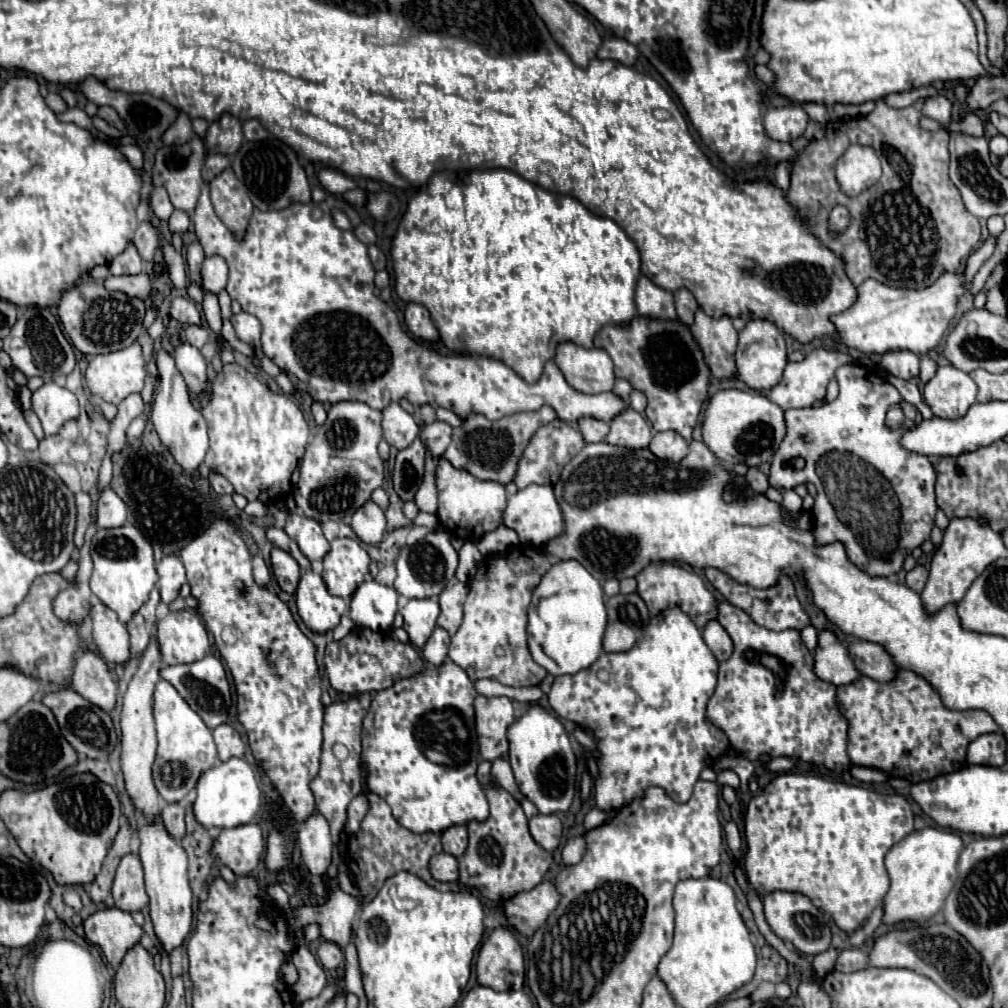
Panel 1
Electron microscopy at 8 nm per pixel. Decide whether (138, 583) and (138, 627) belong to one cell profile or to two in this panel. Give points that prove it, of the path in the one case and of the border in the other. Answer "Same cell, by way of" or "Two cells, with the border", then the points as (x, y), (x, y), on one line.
Two cells, with the border (126, 623), (129, 622), (129, 620), (132, 619), (132, 617), (138, 611), (143, 610), (145, 602), (149, 599), (150, 593), (155, 588), (157, 588)

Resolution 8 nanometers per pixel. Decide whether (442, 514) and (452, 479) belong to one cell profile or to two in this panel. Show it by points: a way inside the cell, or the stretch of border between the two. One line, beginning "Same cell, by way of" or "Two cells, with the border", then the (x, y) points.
Same cell, by way of (452, 497)

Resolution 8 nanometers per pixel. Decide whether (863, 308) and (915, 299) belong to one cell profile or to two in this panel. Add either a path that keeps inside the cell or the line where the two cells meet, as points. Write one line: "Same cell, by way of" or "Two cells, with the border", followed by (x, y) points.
Same cell, by way of (889, 305)

